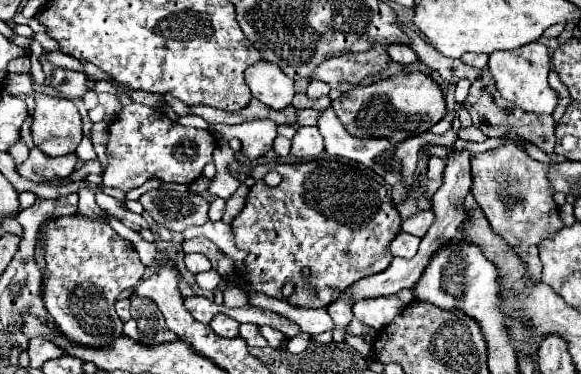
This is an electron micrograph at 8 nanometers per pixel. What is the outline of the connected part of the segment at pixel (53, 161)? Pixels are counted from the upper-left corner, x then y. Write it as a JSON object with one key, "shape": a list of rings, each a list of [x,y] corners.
{"shape":[[[40,148],[30,150],[28,162],[16,167],[17,172],[24,178],[35,183],[56,178],[56,176],[70,176],[76,168],[76,154],[68,154],[62,158],[52,158],[40,152]]]}

